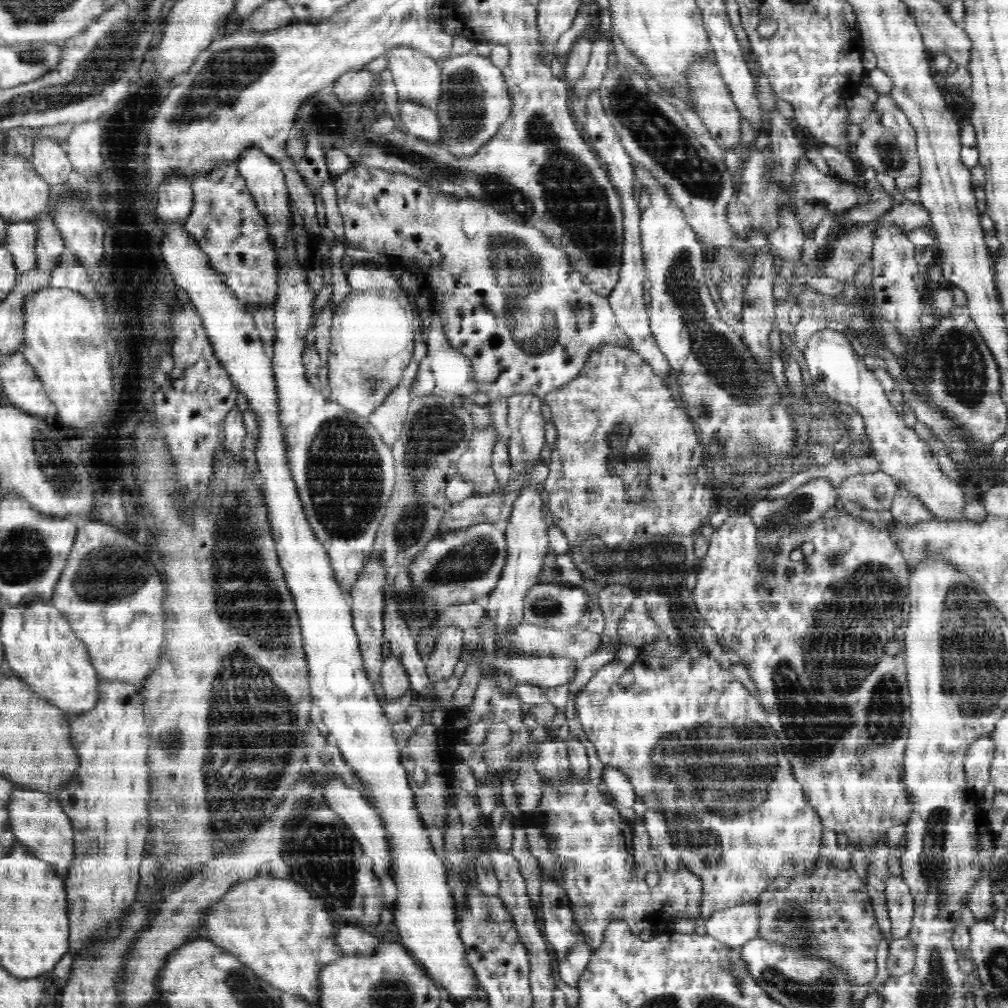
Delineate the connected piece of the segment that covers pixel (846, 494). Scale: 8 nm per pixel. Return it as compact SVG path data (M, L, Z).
M880 470L846 477L839 493L842 498L856 502L869 512L891 510L896 485L894 477Z

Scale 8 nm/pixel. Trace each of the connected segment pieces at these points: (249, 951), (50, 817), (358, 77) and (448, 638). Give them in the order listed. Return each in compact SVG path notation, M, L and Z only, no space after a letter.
M264 876L238 881L210 906L206 916L208 938L238 957L266 982L282 993L293 994L311 1005L320 1004L320 974L326 966L344 956L334 938L330 912L292 879Z
M17 788L8 804L8 813L10 813L11 829L15 832L17 843L20 843L26 852L36 855L36 858L52 864L55 873L65 877L70 872L75 859L74 829L62 804L50 797L47 793Z
M356 70L346 71L336 78L336 86L332 94L338 102L348 102L348 104L368 104L366 100L370 98L370 88L376 86L376 74L370 72L360 72Z
M449 624L436 641L436 650L425 659L427 675L432 682L446 680L453 675L454 666L464 647L464 631Z

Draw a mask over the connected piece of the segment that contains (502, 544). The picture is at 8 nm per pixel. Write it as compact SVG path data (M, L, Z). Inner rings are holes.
M482 522L465 529L448 531L434 537L419 557L409 564L410 582L423 590L426 606L454 606L475 601L480 596L492 594L503 576L507 564L506 535L494 524Z

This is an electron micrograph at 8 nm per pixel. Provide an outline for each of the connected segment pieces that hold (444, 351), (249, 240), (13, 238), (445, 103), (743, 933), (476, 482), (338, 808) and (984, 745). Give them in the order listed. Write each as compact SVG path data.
M433 310L430 319L430 330L425 340L427 356L419 363L418 376L409 388L411 400L424 394L441 395L446 398L456 395L470 396L472 393L477 392L472 363L468 361L468 357L452 348L448 340L444 340L442 323L436 311Z
M226 164L218 166L212 172L196 176L192 182L193 205L191 213L185 220L183 227L192 240L208 255L210 266L224 278L224 283L230 287L241 303L254 307L273 307L277 298L276 266L277 256L273 252L272 240L268 229L265 228L264 216L256 208L256 201L252 198L250 189L244 178L240 176L237 165Z
M30 221L7 222L5 228L5 237L3 244L10 251L15 262L15 269L18 274L37 267L37 256L35 253L35 244L38 240L38 228L36 224Z
M476 50L468 52L468 54L453 55L440 65L443 98L438 106L434 108L429 106L430 109L436 111L441 126L440 138L436 143L441 144L458 157L467 155L467 158L472 158L479 148L484 146L497 130L500 130L501 123L508 118L511 112L512 100L503 77L503 71L489 57L481 56Z
M757 902L739 904L723 910L716 910L706 920L708 935L719 939L730 947L740 948L745 942L758 936L760 911Z
M493 426L474 430L471 444L457 462L457 474L472 484L473 496L486 496L500 488L492 469L492 452L497 441Z
M336 778L325 780L324 784L320 786L320 792L322 792L322 798L324 798L326 806L330 806L340 818L344 818L344 822L355 835L356 841L363 848L364 855L368 855L372 859L376 876L379 877L383 872L391 876L392 857L390 855L390 846L392 845L388 841L388 835L386 835L384 823L381 821L380 815L374 812L374 807L368 804L368 800L365 796L362 796L362 792L350 788L348 784Z
M987 733L975 740L968 749L965 768L967 770L968 787L975 791L976 795L991 782L990 767L994 756L994 745L991 733Z

